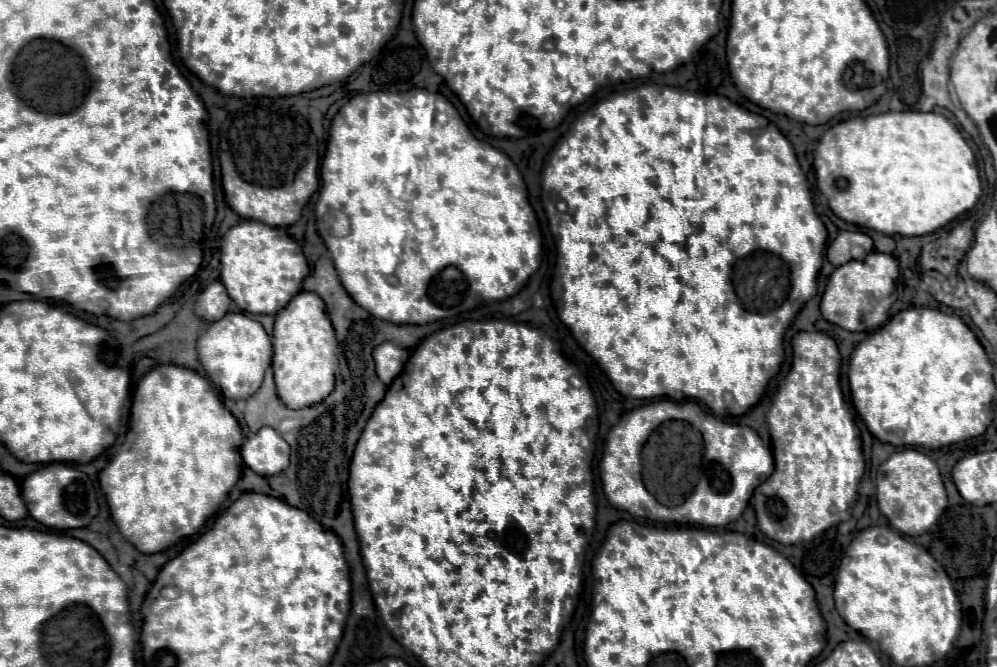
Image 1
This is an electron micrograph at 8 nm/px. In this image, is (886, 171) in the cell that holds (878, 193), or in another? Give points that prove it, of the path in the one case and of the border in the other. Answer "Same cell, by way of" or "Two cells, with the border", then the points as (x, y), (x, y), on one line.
Same cell, by way of (890, 186)

